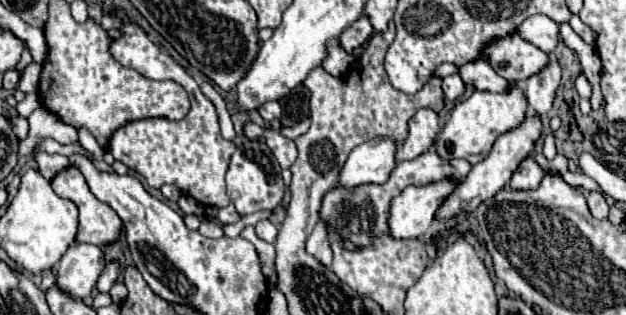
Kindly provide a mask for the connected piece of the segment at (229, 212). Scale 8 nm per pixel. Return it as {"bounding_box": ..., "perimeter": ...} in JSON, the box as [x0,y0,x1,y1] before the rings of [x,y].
{"bounding_box":[217,204,241,224],"perimeter":[[[229,204],[229,206],[225,206],[225,208],[219,208],[217,220],[219,220],[221,224],[235,224],[239,218],[241,218],[241,216],[237,216],[233,204]]]}

